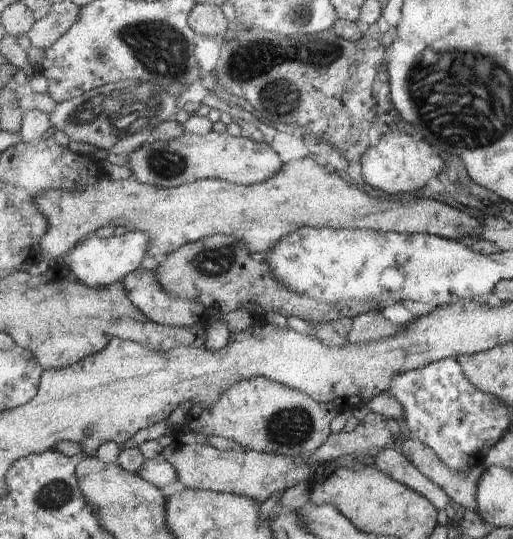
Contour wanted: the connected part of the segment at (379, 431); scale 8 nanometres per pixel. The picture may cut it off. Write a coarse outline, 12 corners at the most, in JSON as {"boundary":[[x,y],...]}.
{"boundary":[[360,413],[351,432],[330,438],[304,458],[322,466],[343,455],[370,457],[395,445],[387,418]]}

